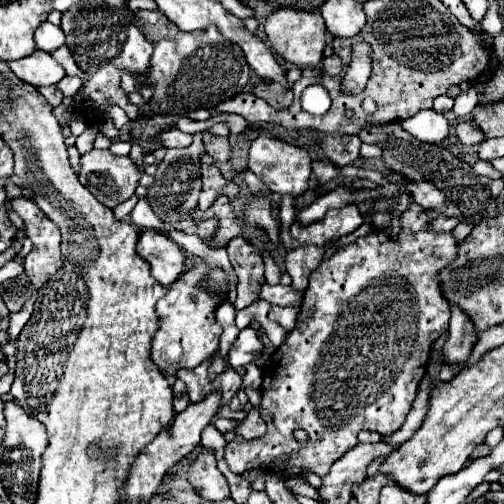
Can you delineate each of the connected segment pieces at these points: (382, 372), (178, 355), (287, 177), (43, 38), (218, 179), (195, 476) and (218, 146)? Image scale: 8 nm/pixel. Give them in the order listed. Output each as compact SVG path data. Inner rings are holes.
M425 227L421 231L401 229L395 239L387 233L383 233L383 231L375 231L371 235L359 237L355 243L339 245L335 249L335 253L329 259L325 259L321 263L321 267L317 267L309 275L309 287L303 293L297 325L287 335L285 343L279 349L275 349L273 357L267 361L267 365L263 369L259 413L261 413L263 421L267 423L267 433L259 439L253 439L253 441L245 441L243 437L235 437L231 443L227 443L225 459L229 463L229 469L237 475L243 475L243 473L253 471L253 469L263 469L263 471L267 469L267 471L275 471L279 475L279 479L287 479L287 477L303 475L303 473L315 473L315 475L321 477L321 475L327 475L327 471L331 469L331 463L335 463L335 459L341 459L347 451L351 451L351 447L355 447L359 443L357 441L359 431L369 429L369 431L377 431L381 435L391 435L391 433L399 431L401 425L405 423L405 417L407 417L413 401L415 401L419 383L421 383L423 375L427 373L427 363L429 363L429 357L431 357L431 345L435 343L435 339L441 333L449 331L449 303L443 299L443 293L439 291L439 271L443 271L443 267L451 259L455 259L457 245L459 245L459 241L453 237L453 233L441 233L441 231L435 231L431 227ZM295 429L303 429L307 433L309 439L307 439L305 445L301 445L293 437Z
M207 263L191 265L181 279L177 279L165 297L157 303L159 327L153 337L151 357L155 365L167 373L175 375L179 369L193 369L207 361L219 347L219 323L215 323L215 307L219 307L219 299L227 299L231 291L229 277L221 267L211 267Z
M259 135L251 147L249 147L249 169L257 175L263 177L271 193L279 195L301 195L309 187L309 177L311 177L311 157L307 149L295 147L291 143L285 143L281 139L275 139L271 135Z
M49 21L41 23L41 25L37 27L37 31L35 31L35 45L37 45L39 49L47 51L47 53L51 53L51 51L55 51L57 47L61 47L61 45L65 43L65 39L66 37L63 35L63 31L61 31L57 25L49 23Z
M215 165L201 167L201 181L203 181L201 195L199 195L201 211L207 211L219 195L227 195L229 199L235 199L239 193L239 185L235 181L227 181Z
M201 449L193 465L189 467L187 477L199 495L203 495L209 501L223 501L229 497L229 483L223 477L223 473L217 469L217 459L213 449Z
M203 133L203 143L205 143L205 151L217 159L217 161L229 161L231 157L231 143L227 137L217 137L217 135L211 135L211 133Z

